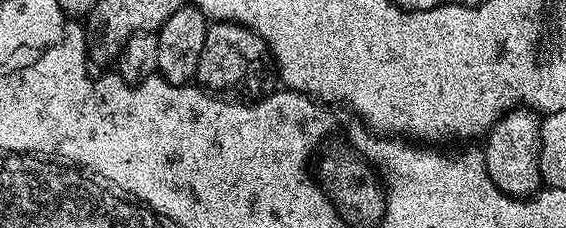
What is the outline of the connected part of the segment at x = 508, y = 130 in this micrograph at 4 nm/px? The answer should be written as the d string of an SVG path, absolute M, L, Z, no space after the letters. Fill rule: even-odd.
M518 107L502 115L483 138L487 175L491 175L495 187L508 197L532 197L542 188L541 122L542 118L534 110Z

